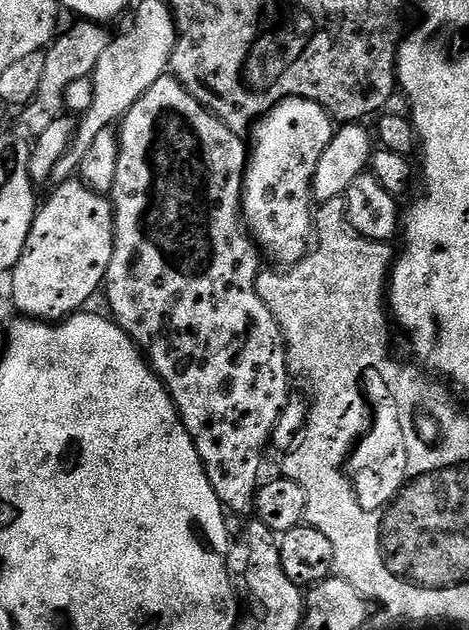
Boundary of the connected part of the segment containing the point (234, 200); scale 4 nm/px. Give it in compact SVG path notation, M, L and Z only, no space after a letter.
M166 73L162 79L155 81L155 85L151 85L151 89L147 89L147 93L143 93L143 97L139 97L139 101L135 101L135 105L131 105L131 109L125 115L124 119L120 120L119 123L119 134L121 137L121 164L119 165L119 170L115 172L115 185L111 192L111 202L113 204L113 216L115 217L115 237L113 238L113 252L111 253L111 265L107 269L105 274L105 281L103 284L103 295L109 298L109 307L113 312L111 312L112 318L122 329L128 333L134 341L136 341L137 346L141 348L146 359L149 360L150 367L153 368L153 372L158 375L158 377L164 381L166 389L169 391L169 396L173 399L174 405L177 410L181 413L181 420L183 425L187 429L187 433L191 438L193 438L193 444L195 449L199 453L199 457L203 461L205 466L205 472L207 473L207 481L211 481L211 489L215 489L215 497L219 497L222 508L226 512L232 513L234 511L237 515L245 515L254 510L255 507L255 496L258 494L257 491L257 474L261 471L261 458L265 455L265 446L268 448L270 446L273 430L275 425L279 421L279 417L283 413L285 406L289 404L291 398L291 392L289 392L289 379L291 380L291 368L289 365L289 359L285 356L285 338L281 336L281 326L275 321L275 317L271 313L271 309L267 309L267 305L259 297L257 292L257 276L261 274L263 270L263 264L261 264L261 259L263 260L263 252L256 243L253 242L252 235L249 234L248 226L243 218L243 212L241 210L241 192L245 185L245 165L247 162L247 143L245 143L238 132L232 131L229 126L219 118L218 115L214 115L208 107L198 101L196 97L193 96L179 80L174 79L172 74Z

